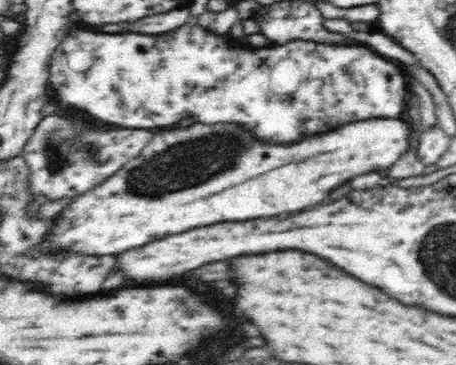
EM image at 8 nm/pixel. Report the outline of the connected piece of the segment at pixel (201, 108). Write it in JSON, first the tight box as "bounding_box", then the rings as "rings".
{"bounding_box":[49,21,409,142],"rings":[[[191,21],[176,30],[166,32],[161,35],[147,34],[103,34],[103,32],[91,32],[91,30],[81,30],[81,28],[73,28],[69,30],[67,38],[57,46],[57,51],[51,58],[49,74],[51,74],[51,91],[55,94],[55,98],[59,98],[61,102],[75,106],[79,110],[87,110],[87,114],[103,120],[103,122],[111,122],[111,124],[119,124],[125,128],[170,128],[177,126],[178,122],[191,116],[194,122],[213,124],[234,122],[243,125],[245,129],[253,131],[253,136],[261,138],[261,140],[271,140],[271,142],[297,142],[303,136],[315,134],[315,132],[327,132],[337,124],[347,124],[351,121],[362,121],[368,118],[395,118],[404,112],[405,98],[409,92],[409,81],[403,67],[398,63],[383,58],[381,55],[373,52],[372,49],[363,48],[363,46],[355,45],[325,45],[312,41],[290,41],[285,46],[275,46],[275,48],[253,49],[249,46],[237,46],[234,42],[228,40],[224,36],[217,35],[213,30],[205,29],[197,26]]]}

